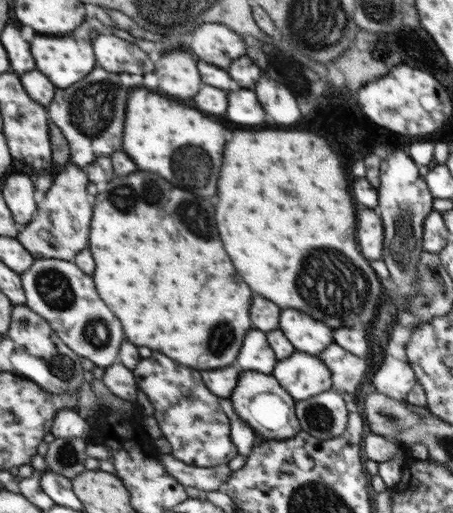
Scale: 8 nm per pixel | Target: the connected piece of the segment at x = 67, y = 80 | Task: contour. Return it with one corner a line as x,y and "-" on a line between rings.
90,19
66,37
34,37
32,39
30,51
36,61
36,69
46,73
46,77
49,77
56,88
66,89
92,71
94,67
94,51
92,51
92,41
90,41
92,27
94,27
94,21

